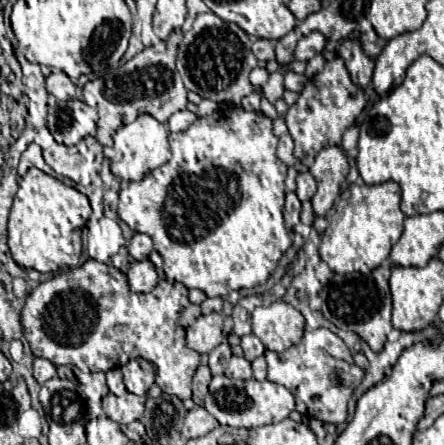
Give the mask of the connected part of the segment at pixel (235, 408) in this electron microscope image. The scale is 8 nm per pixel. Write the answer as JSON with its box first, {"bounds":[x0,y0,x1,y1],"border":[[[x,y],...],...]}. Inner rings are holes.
{"bounds":[204,375,296,429],"border":[[[216,375],[210,383],[210,393],[204,399],[204,407],[220,425],[254,429],[284,421],[296,409],[296,399],[286,387],[270,381],[256,381],[256,379],[236,381],[224,375]]]}

